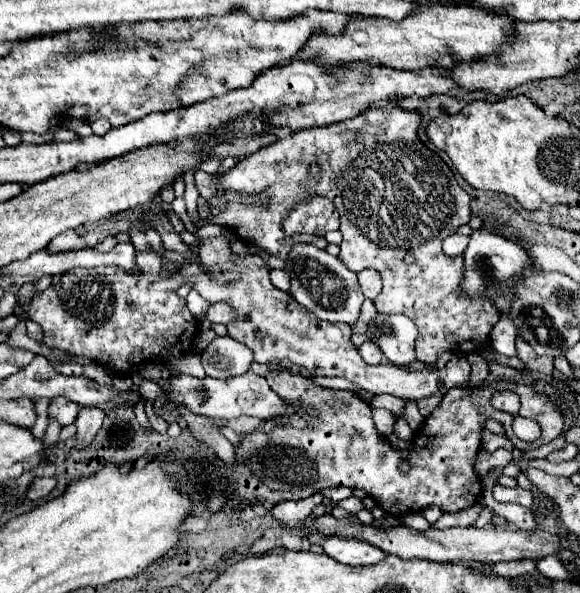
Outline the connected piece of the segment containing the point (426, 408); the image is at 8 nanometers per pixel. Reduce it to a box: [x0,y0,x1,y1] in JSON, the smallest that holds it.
[417,392,445,418]

